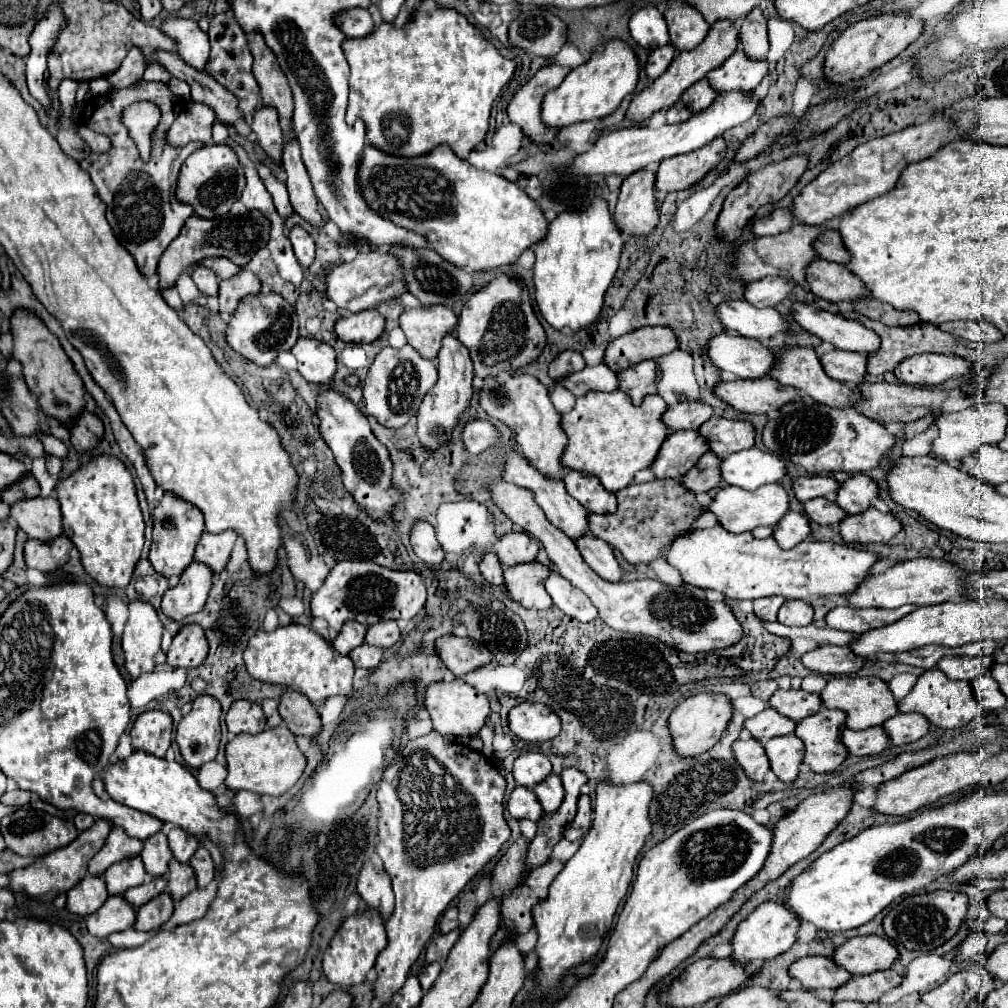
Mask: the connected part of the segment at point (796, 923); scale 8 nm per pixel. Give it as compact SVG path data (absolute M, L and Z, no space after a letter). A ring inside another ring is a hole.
M764 901L762 905L758 905L736 929L736 935L732 939L732 959L740 961L740 963L764 963L770 961L774 957L778 957L780 953L788 951L794 943L796 943L796 935L800 929L800 919L796 913L792 913L792 909L788 909L782 901Z

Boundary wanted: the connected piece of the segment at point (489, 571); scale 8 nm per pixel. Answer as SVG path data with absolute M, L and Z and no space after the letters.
M490 551L482 557L480 561L480 573L484 575L484 579L490 585L504 585L504 577L502 577L502 563L498 561L498 557Z

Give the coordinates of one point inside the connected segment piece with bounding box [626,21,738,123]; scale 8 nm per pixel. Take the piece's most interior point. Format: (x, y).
(688, 67)

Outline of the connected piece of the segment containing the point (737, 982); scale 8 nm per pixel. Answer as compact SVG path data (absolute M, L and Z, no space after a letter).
M704 957L692 963L668 989L664 989L662 1001L668 1005L676 1005L676 1007L698 1007L706 1003L708 999L730 995L732 991L742 987L748 979L750 979L750 973L746 973L746 965L734 965L730 957L724 957L724 959Z

